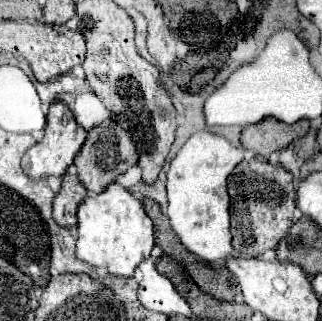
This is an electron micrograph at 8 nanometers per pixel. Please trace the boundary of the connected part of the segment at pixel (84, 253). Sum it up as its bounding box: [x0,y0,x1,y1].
[78,184,154,276]

